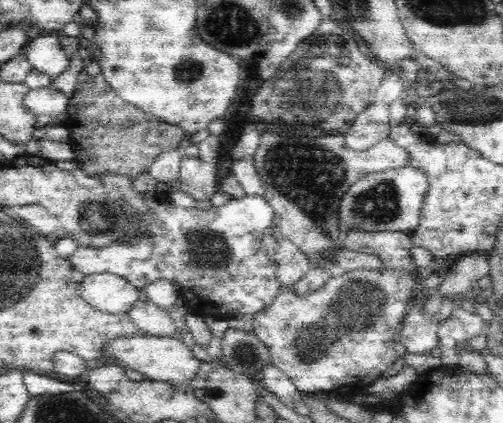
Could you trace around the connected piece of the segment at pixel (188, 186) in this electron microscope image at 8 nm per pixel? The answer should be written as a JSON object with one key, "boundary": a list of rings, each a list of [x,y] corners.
{"boundary":[[[183,157],[179,178],[176,182],[178,189],[191,195],[198,201],[211,200],[220,191],[217,180],[216,164],[205,163],[198,158]]]}

